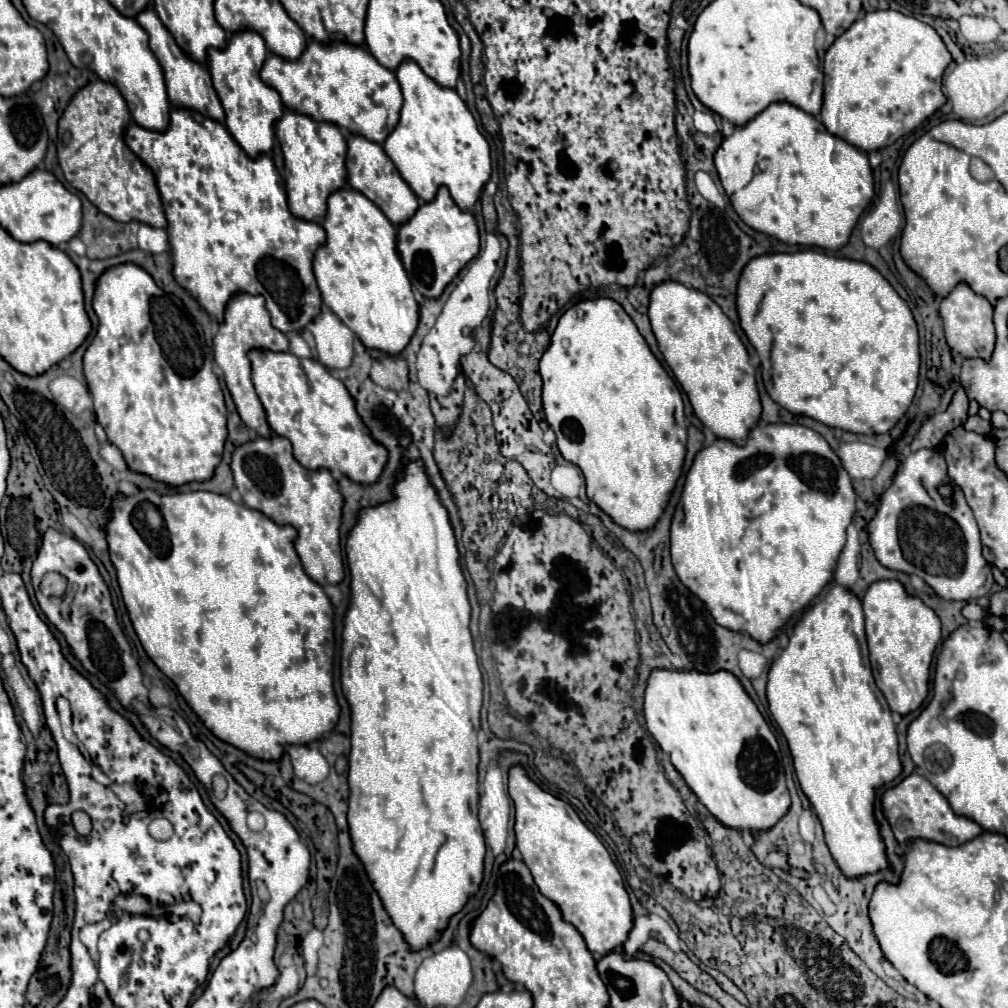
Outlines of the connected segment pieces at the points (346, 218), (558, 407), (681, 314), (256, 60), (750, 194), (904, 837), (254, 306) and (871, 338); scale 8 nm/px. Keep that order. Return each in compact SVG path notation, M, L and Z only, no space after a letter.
M342 188L328 198L324 230L328 240L314 256L314 276L324 304L366 348L400 354L418 326L418 304L398 256L396 226L366 196Z
M584 300L566 310L556 326L552 344L540 360L544 380L542 402L564 460L576 464L586 482L588 498L618 526L630 532L654 528L682 474L686 428L676 424L676 382L666 374L624 308L610 300Z
M662 282L654 286L650 294L650 308L648 316L654 336L658 340L660 352L664 354L664 360L672 368L676 380L688 394L688 400L694 408L694 414L698 420L716 434L716 438L730 440L734 444L746 444L750 430L760 422L762 404L756 388L756 372L748 362L748 352L742 340L738 338L732 320L720 310L720 306L710 300L704 292L698 292L694 288L686 288L680 282Z
M242 30L236 32L228 46L224 50L208 50L208 68L214 82L214 88L218 92L218 98L222 100L222 106L226 110L226 128L232 134L232 138L242 146L242 150L250 158L258 158L258 154L268 154L274 146L274 124L284 114L284 104L280 100L280 94L266 86L260 78L260 68L264 60L268 58L268 48L256 32Z
M774 102L752 122L736 128L732 136L724 138L714 160L720 182L742 222L792 246L840 250L874 196L873 170L868 164L868 156L852 144L828 134L820 120L788 102Z
M910 774L898 786L886 790L882 796L882 806L900 846L910 844L918 838L944 846L960 846L974 840L982 832L982 826L978 826L972 818L954 814L948 800L920 774Z
M236 294L226 308L226 316L224 322L220 324L220 330L214 338L214 360L220 366L222 374L224 374L224 382L228 392L232 394L232 400L236 404L236 410L242 418L242 422L254 430L258 436L262 438L270 438L272 430L268 426L266 420L266 412L262 402L258 400L252 380L250 380L250 358L248 352L254 348L262 348L262 350L272 350L272 352L288 352L288 338L278 332L272 324L270 324L270 314L264 306L262 296L250 296L250 294Z
M802 250L802 252L794 252L794 254L758 256L758 258L748 262L748 266L744 268L744 272L740 276L736 304L738 304L739 322L740 316L744 320L748 320L748 316L750 316L756 324L760 324L760 322L766 324L774 334L774 348L780 348L782 354L786 354L786 356L772 356L772 384L774 384L774 388L768 388L770 390L768 394L774 402L778 402L788 412L814 418L830 428L840 428L846 432L870 436L870 434L884 434L884 432L892 430L894 424L910 408L912 398L916 394L920 369L919 335L918 330L916 330L916 322L914 322L914 316L912 316L910 308L906 306L906 302L894 292L894 288L882 278L882 274L876 268L872 268L870 264L846 260L846 258L834 258L834 256L828 256L824 252L816 252L816 250Z

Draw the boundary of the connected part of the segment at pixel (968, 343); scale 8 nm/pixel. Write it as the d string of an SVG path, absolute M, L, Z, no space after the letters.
M962 282L950 292L950 296L946 296L940 302L940 316L944 324L946 342L954 352L958 352L964 358L990 360L994 350L994 340L996 340L994 320L992 320L994 306L984 296L978 296L974 290L970 290L968 284Z

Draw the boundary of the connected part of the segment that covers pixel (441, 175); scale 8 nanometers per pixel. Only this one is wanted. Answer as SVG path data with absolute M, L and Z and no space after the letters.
M412 60L400 64L396 78L404 94L404 106L398 126L384 142L386 156L420 200L434 200L438 188L446 184L458 208L464 212L472 210L492 174L490 146L480 134L474 116L456 90L438 86Z

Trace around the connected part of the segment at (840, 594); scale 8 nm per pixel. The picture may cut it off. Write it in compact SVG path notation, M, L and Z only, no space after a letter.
M836 584L822 602L812 604L804 612L790 634L788 648L774 660L768 672L766 696L770 712L788 740L800 788L824 828L826 846L842 874L846 878L862 878L890 868L880 824L874 818L874 800L880 786L900 776L902 762L890 706L872 676L860 598Z

